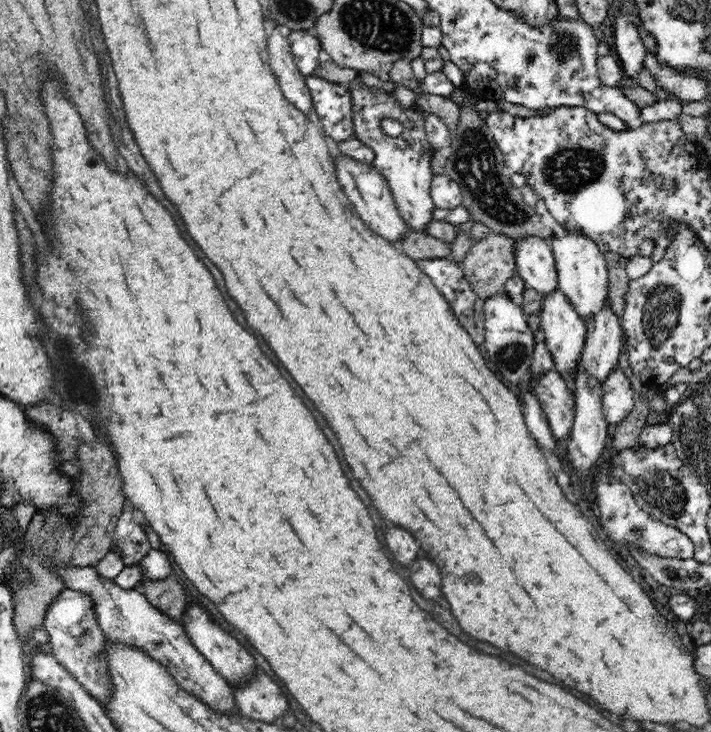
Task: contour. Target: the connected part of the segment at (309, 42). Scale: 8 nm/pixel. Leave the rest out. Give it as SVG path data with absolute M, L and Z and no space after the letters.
M306 30L291 31L287 37L299 71L307 77L314 70L318 70L320 68L318 54L322 49L318 37L310 35Z

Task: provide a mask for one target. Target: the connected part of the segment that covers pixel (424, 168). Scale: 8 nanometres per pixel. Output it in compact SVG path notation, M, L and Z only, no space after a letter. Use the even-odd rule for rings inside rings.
M354 80L347 84L352 97L352 120L354 123L354 138L363 141L375 152L373 167L380 178L387 180L393 194L397 210L405 226L420 232L426 232L428 223L434 221L432 211L435 209L431 197L431 182L435 176L430 169L430 160L434 153L424 130L426 112L419 106L402 108L396 101L393 91L367 87L361 81ZM392 118L404 125L404 132L398 138L388 136L381 129L381 120Z

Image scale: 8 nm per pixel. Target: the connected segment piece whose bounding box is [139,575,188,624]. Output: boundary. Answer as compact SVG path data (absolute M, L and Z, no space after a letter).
M173 575L162 580L145 579L141 582L139 590L152 606L181 624L181 616L188 604L184 586L178 579Z

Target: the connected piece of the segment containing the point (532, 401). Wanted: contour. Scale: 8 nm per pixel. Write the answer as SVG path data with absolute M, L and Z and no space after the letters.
M522 389L520 394L525 394L521 397L521 402L524 402L522 413L526 424L528 424L530 434L540 446L547 448L547 450L555 455L557 439L553 435L545 412L540 404L538 404L536 398L533 398L534 395L530 395L530 393L526 393Z

